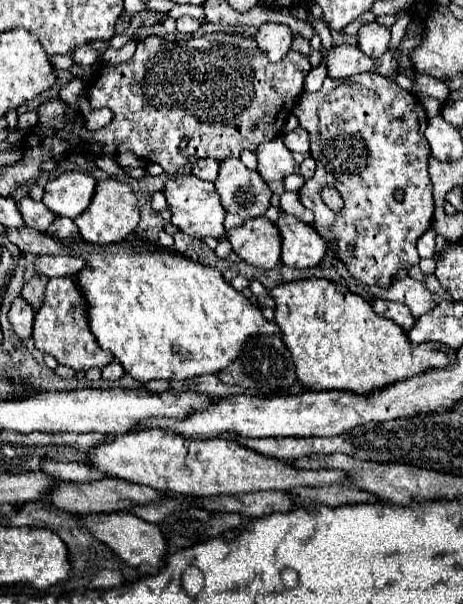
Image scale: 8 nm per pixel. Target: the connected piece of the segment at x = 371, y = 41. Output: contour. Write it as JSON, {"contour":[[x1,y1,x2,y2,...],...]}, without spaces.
{"contour":[[366,23,358,31,358,45,368,57,382,57,390,49,390,27,380,23]]}

